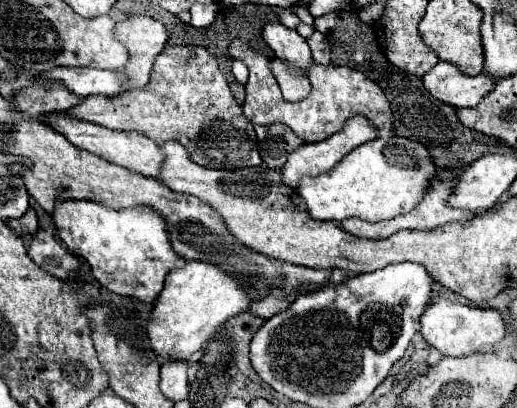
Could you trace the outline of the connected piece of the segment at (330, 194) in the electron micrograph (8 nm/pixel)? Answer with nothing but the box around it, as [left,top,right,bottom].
[296,137,436,223]

